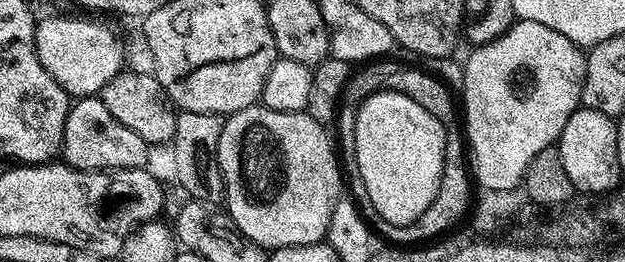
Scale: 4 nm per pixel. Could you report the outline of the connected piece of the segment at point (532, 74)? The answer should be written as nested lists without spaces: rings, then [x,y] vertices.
[[[517,19],[513,27],[499,37],[495,42],[488,43],[482,47],[474,47],[470,60],[463,66],[465,73],[465,107],[463,103],[463,131],[467,136],[467,151],[471,156],[471,175],[476,182],[490,183],[490,187],[498,187],[504,193],[509,193],[512,187],[520,188],[525,178],[527,165],[535,157],[535,153],[543,153],[543,149],[554,146],[563,133],[563,125],[581,106],[581,90],[585,84],[585,60],[586,52],[578,47],[576,43],[563,37],[563,33],[555,33],[555,29],[547,29],[547,25],[539,25],[539,21],[527,21]]]

